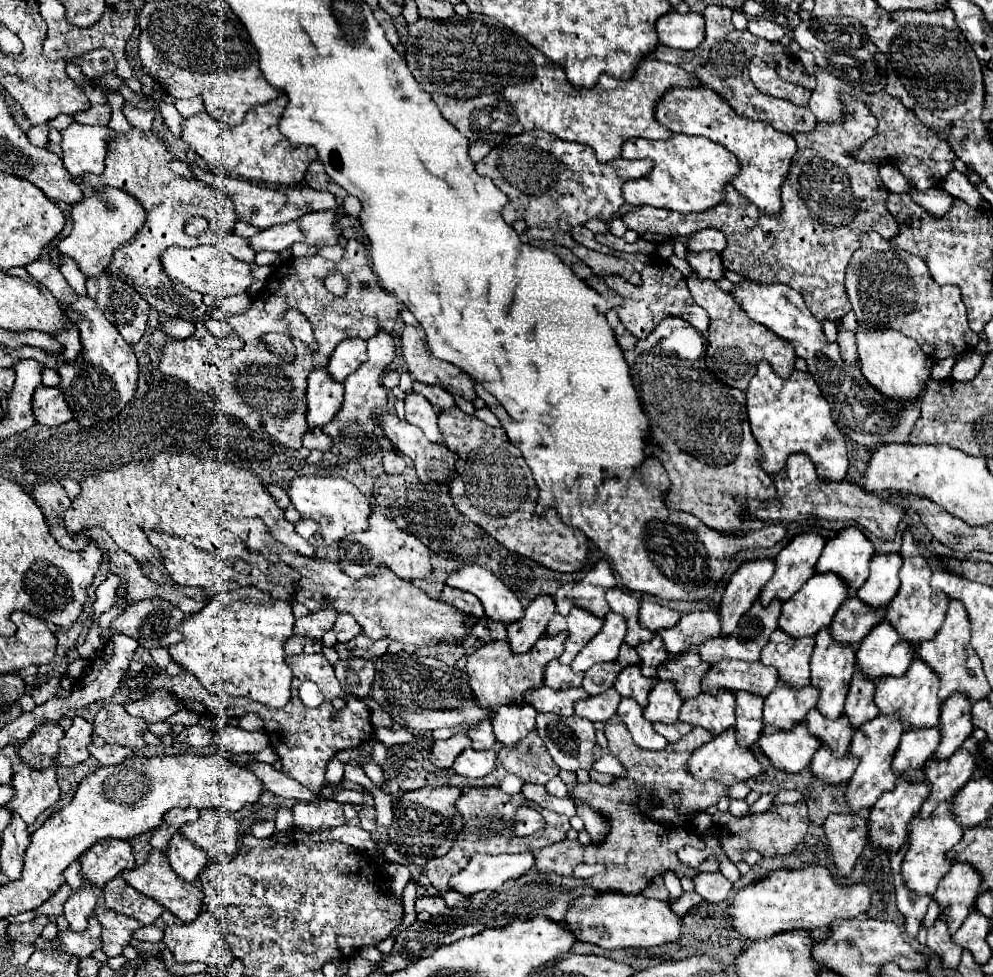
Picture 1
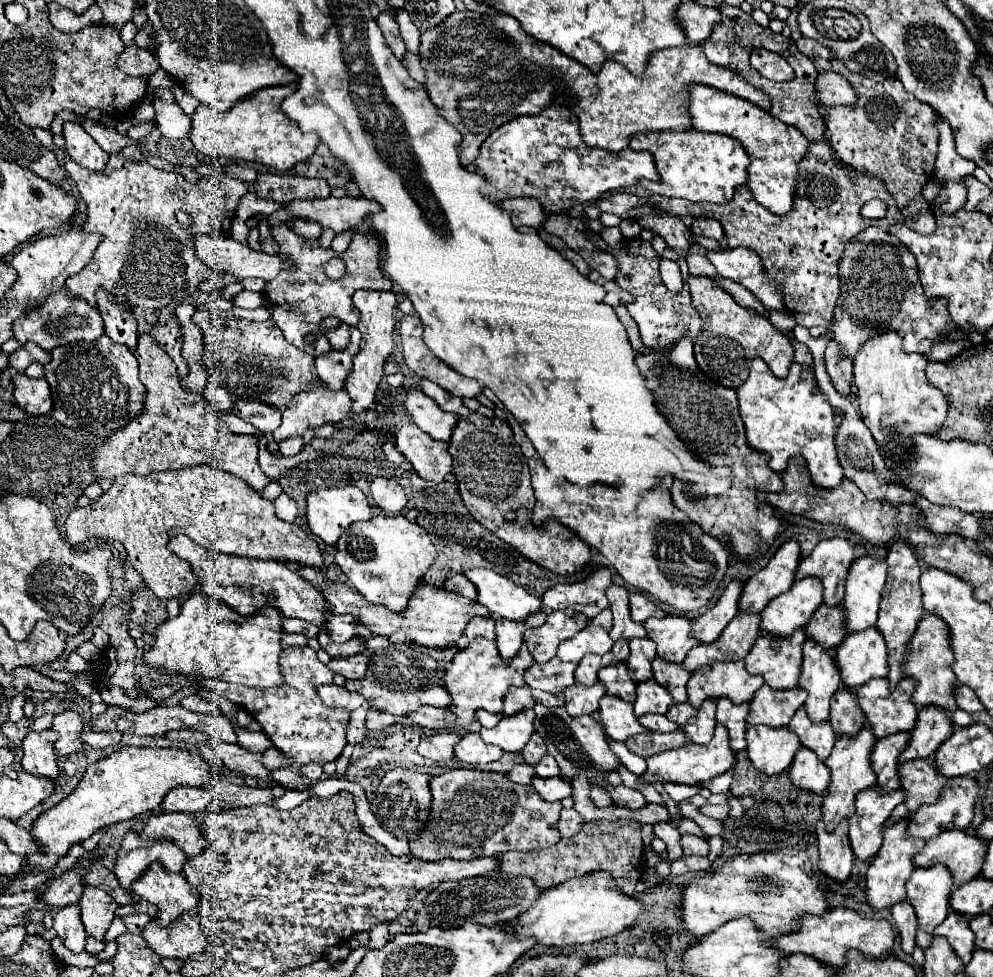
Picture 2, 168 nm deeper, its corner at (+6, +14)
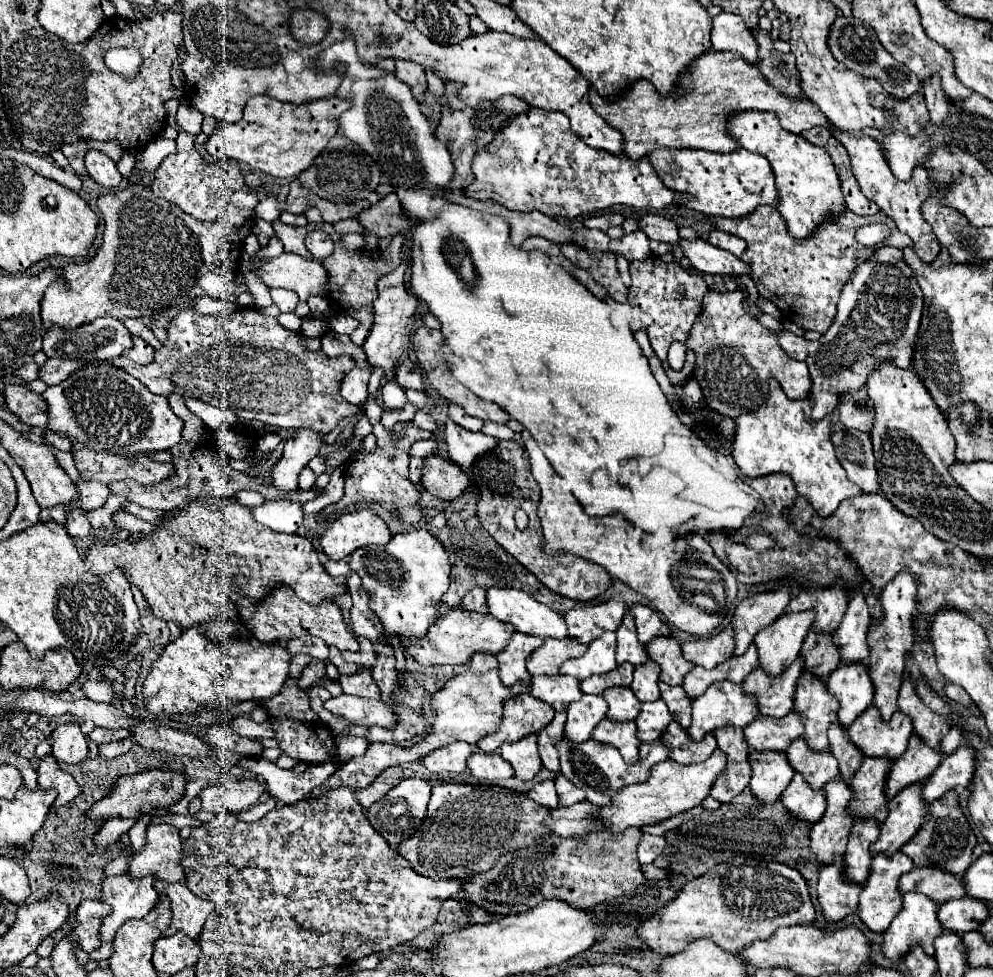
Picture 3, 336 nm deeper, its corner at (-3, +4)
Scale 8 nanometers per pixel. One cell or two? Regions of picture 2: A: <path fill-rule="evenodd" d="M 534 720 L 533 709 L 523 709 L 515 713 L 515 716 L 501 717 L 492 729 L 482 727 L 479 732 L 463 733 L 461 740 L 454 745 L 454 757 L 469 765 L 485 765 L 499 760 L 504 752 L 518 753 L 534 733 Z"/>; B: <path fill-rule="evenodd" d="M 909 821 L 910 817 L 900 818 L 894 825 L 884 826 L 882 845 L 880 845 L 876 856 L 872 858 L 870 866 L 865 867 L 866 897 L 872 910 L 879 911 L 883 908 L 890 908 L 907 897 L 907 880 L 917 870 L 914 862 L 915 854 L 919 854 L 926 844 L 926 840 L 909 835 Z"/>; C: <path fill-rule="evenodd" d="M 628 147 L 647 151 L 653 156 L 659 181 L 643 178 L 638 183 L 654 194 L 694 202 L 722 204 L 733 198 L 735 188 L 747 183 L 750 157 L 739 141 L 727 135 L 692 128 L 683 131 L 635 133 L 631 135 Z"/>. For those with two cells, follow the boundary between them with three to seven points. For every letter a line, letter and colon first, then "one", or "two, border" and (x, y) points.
A: two, border (479, 732), (485, 741), (496, 745), (503, 752)
B: one
C: one

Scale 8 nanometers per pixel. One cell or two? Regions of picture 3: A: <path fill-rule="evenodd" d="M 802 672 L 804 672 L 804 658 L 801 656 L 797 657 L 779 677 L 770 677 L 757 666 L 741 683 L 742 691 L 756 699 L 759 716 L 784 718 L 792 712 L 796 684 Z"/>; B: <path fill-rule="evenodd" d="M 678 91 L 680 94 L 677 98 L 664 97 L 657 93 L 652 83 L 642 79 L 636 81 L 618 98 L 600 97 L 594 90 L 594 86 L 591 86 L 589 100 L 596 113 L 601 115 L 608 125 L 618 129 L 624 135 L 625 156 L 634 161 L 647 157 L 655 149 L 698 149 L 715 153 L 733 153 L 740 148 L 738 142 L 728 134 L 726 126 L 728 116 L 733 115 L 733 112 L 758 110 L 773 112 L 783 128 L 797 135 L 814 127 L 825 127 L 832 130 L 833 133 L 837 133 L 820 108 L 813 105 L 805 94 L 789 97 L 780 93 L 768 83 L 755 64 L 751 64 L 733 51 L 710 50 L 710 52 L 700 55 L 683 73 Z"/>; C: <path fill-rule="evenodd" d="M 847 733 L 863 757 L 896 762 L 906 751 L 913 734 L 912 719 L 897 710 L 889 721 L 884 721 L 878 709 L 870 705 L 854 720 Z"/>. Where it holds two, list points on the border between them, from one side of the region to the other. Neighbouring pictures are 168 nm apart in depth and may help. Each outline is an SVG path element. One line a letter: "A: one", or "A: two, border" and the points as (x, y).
A: one
B: one
C: one

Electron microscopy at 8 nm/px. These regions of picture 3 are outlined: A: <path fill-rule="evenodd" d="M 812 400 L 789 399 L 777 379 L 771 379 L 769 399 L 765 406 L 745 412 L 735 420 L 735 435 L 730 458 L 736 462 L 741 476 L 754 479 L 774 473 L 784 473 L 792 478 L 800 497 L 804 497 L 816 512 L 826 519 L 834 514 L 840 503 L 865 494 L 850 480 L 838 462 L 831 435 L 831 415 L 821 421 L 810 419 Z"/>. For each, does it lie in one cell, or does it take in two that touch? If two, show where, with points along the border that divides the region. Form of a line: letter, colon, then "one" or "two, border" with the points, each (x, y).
A: one

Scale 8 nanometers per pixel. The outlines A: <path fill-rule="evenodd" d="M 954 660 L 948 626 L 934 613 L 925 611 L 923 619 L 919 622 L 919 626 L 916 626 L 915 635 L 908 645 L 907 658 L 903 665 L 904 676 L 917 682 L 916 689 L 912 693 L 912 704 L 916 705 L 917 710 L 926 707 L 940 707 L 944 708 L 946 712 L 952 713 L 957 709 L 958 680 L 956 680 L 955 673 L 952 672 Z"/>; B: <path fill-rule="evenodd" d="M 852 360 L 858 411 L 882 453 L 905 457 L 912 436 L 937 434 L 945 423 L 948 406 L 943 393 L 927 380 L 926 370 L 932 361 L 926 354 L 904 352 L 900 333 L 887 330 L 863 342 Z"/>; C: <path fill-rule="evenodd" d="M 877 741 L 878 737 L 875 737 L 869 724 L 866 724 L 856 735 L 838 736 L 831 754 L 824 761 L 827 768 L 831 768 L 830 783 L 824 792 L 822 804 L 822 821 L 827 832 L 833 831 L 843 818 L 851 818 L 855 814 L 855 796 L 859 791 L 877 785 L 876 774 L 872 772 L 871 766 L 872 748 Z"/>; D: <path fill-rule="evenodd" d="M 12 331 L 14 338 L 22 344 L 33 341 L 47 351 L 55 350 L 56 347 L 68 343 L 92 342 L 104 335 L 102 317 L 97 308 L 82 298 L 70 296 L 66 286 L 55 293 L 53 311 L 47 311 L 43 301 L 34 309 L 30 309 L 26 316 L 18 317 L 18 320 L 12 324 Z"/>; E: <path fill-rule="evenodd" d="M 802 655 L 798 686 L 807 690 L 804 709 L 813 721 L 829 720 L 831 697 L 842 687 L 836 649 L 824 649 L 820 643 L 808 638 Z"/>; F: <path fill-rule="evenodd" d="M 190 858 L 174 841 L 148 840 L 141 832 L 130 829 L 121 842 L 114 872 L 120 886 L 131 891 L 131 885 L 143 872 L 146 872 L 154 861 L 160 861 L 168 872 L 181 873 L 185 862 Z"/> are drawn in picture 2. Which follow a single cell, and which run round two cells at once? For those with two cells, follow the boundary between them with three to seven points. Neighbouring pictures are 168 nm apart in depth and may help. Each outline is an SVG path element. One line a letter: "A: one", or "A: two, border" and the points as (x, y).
A: one
B: one
C: one
D: one
E: one
F: one

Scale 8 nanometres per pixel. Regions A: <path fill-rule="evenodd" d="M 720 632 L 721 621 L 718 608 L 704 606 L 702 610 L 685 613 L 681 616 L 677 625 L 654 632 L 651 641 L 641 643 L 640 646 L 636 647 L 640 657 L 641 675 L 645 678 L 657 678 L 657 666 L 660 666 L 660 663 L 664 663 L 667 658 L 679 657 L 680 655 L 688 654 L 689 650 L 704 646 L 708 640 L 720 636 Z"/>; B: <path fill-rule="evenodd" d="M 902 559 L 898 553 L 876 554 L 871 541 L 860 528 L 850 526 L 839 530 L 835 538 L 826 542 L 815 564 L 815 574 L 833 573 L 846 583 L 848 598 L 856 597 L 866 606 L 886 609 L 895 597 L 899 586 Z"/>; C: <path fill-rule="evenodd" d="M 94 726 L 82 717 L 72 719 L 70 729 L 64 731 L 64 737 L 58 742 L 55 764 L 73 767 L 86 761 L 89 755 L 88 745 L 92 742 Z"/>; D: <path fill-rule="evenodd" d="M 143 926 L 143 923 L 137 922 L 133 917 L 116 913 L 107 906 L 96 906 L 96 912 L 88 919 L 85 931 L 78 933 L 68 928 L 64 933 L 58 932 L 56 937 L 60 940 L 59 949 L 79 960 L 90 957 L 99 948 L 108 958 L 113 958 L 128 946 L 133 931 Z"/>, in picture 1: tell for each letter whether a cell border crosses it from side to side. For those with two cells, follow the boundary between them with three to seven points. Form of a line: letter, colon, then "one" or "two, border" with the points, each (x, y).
A: two, border (657, 632), (656, 635), (671, 656)
B: two, border (875, 553), (870, 558), (868, 574), (856, 591), (856, 596)
C: one
D: two, border (95, 913), (101, 927), (100, 947)

